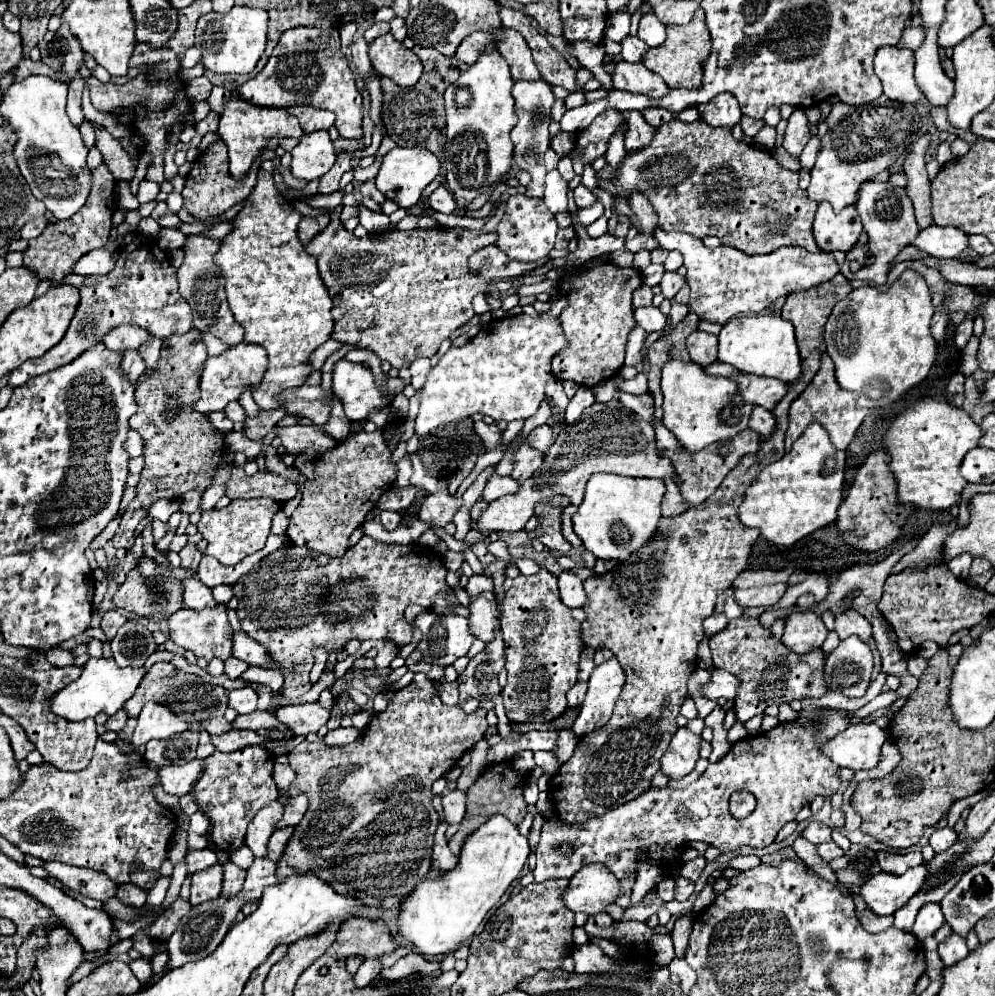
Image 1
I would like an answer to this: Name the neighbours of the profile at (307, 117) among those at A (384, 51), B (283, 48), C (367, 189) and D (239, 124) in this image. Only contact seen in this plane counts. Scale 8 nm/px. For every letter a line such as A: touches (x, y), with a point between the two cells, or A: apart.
A: apart
B: touches (317, 108)
C: apart
D: touches (297, 118)

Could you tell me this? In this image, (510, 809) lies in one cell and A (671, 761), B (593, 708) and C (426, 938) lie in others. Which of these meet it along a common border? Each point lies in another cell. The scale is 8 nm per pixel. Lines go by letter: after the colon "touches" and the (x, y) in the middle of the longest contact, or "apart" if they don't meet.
A: apart
B: apart
C: touches (482, 824)

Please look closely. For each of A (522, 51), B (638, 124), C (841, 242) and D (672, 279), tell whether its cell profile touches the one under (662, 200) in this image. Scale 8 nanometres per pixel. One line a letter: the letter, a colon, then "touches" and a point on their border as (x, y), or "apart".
A: apart
B: touches (644, 146)
C: touches (812, 229)
D: apart

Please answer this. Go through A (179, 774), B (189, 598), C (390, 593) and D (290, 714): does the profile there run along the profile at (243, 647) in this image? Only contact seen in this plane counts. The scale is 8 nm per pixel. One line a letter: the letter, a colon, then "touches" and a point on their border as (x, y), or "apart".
A: apart
B: apart
C: touches (263, 646)
D: apart

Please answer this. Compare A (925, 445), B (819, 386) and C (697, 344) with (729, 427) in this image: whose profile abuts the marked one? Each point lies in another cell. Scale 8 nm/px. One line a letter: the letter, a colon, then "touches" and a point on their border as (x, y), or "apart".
A: apart
B: apart
C: touches (696, 362)

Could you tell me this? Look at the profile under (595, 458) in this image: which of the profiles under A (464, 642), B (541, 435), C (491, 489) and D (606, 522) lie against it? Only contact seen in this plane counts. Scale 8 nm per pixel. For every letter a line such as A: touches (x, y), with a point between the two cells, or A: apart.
A: apart
B: touches (552, 444)
C: touches (506, 494)
D: touches (615, 474)

